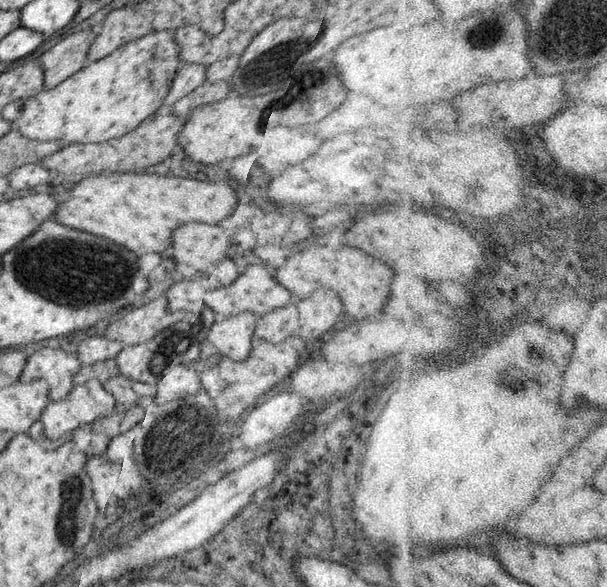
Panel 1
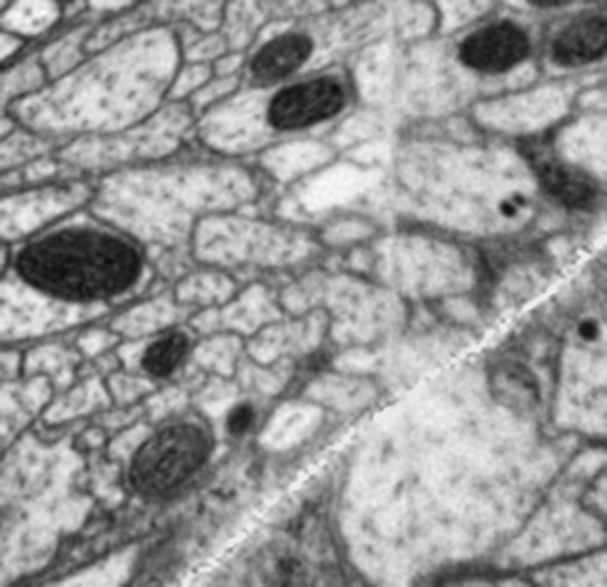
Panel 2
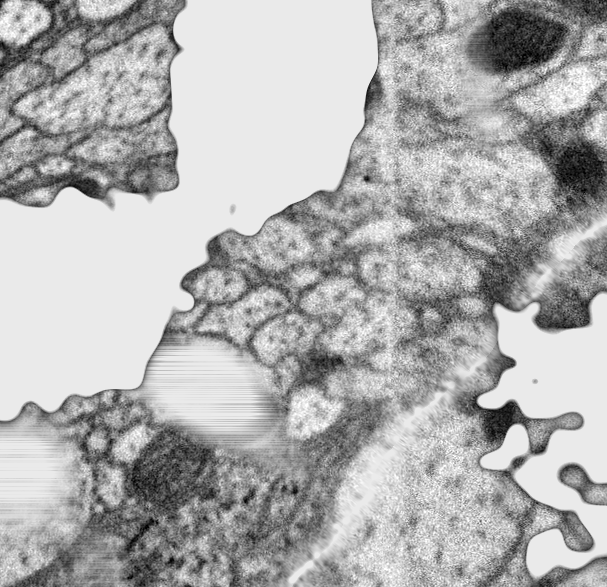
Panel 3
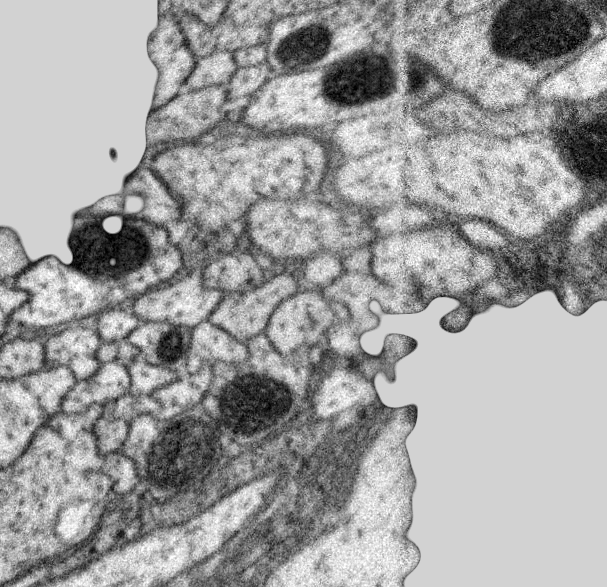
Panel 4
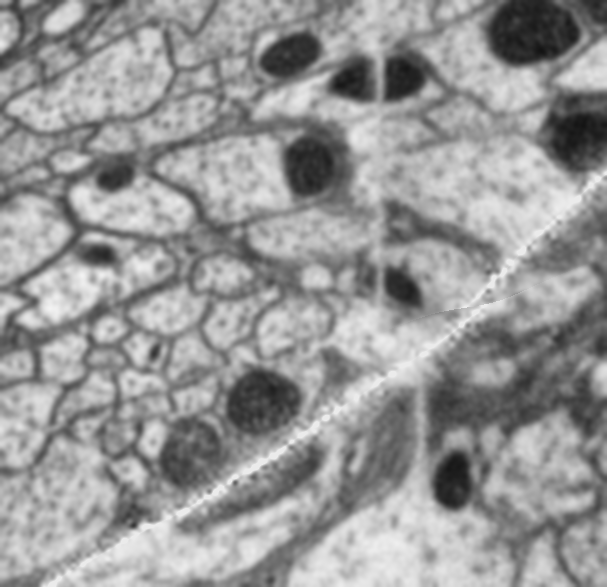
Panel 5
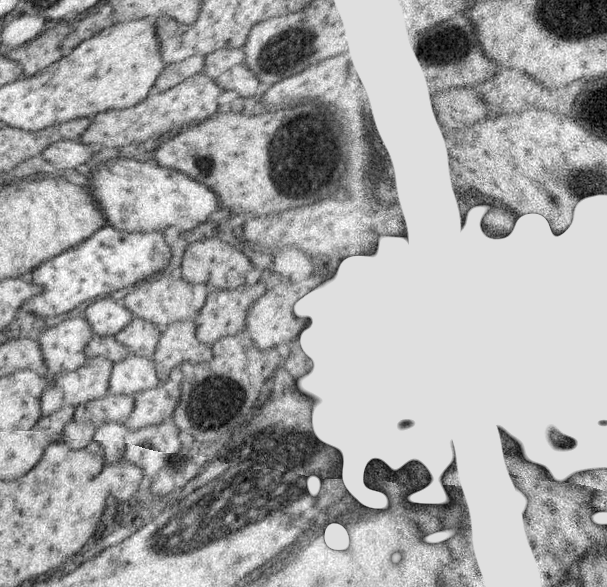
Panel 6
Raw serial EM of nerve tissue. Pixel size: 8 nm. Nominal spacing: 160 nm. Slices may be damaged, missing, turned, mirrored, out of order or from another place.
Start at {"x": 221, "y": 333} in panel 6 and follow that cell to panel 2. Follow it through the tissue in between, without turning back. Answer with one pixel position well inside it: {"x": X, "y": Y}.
{"x": 253, "y": 308}

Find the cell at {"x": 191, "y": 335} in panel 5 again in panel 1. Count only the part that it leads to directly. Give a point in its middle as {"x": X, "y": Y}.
{"x": 233, "y": 337}

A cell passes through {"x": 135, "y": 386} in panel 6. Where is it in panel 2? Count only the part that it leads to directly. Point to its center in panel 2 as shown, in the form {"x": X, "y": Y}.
{"x": 127, "y": 389}

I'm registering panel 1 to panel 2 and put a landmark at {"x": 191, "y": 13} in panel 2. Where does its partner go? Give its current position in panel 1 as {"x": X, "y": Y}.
{"x": 192, "y": 18}

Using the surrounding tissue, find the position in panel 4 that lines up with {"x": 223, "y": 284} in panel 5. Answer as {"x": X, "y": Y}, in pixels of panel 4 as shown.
{"x": 244, "y": 274}

